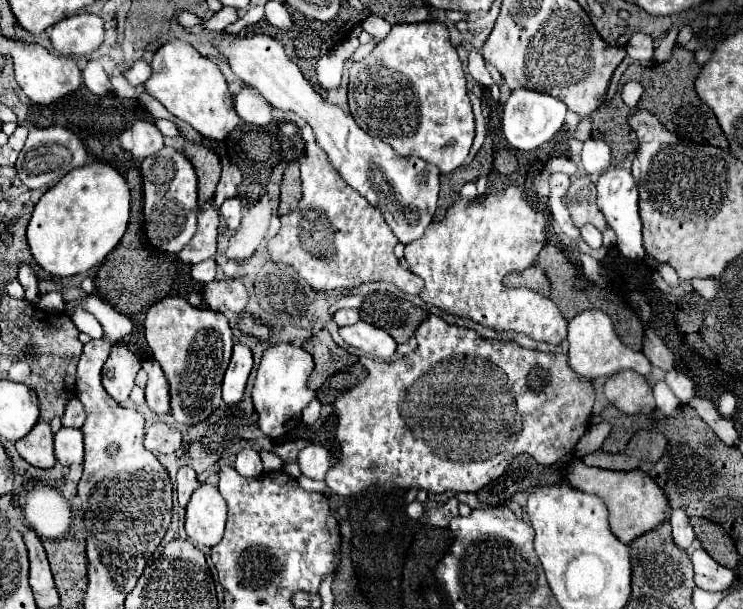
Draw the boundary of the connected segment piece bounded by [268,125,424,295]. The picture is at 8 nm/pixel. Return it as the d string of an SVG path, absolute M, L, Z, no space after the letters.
M310 125L302 127L302 137L306 141L306 151L300 159L304 197L298 209L280 217L280 233L268 241L272 261L292 265L316 291L350 289L368 281L388 281L404 293L418 295L424 281L398 263L394 255L398 239L384 221L380 209L370 205L340 173L336 173L336 169L332 169L328 155L316 145Z

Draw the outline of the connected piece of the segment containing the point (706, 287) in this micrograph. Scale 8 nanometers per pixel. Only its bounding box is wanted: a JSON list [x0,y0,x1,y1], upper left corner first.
[690,279,724,301]

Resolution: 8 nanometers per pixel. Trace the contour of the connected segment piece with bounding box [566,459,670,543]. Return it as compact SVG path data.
M576 459L568 465L566 479L572 487L598 495L606 501L610 511L610 529L622 543L632 543L634 537L642 537L644 533L660 527L660 523L666 523L670 517L668 497L664 497L664 491L642 469L608 471L608 469L588 467L580 459Z

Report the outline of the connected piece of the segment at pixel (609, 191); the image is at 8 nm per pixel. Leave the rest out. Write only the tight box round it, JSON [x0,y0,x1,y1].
[596,167,646,259]

